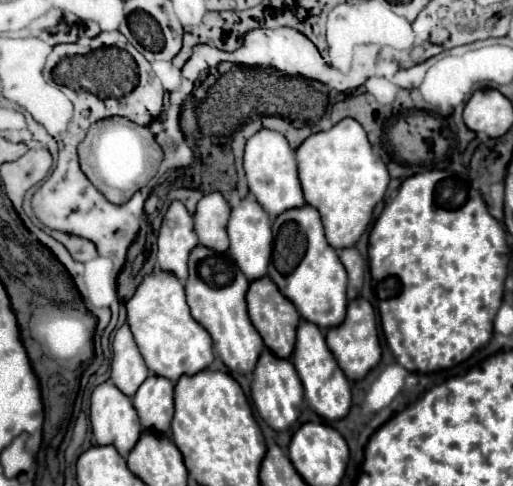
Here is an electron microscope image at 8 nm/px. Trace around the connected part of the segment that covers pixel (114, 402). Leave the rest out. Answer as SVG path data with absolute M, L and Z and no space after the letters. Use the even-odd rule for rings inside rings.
M111 381L99 385L91 395L91 427L93 427L93 439L97 445L113 445L121 457L127 457L129 451L139 441L143 427L137 419L137 411L133 409L133 403L127 395L123 395Z

